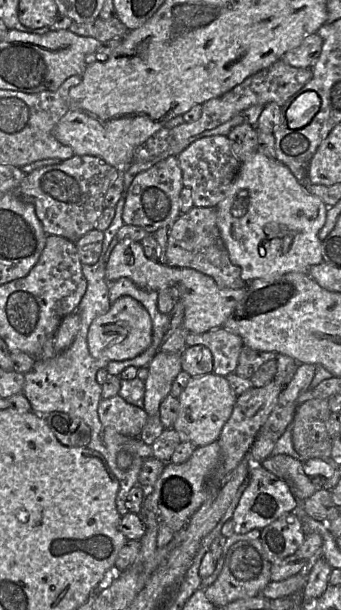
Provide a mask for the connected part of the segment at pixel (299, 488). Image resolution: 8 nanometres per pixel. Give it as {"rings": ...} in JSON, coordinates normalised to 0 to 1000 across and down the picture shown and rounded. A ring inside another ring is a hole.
{"rings":[[[836,744],[795,746],[771,754],[765,762],[818,785],[839,789],[868,818],[894,820],[941,802],[897,779],[889,756],[874,751]]]}

